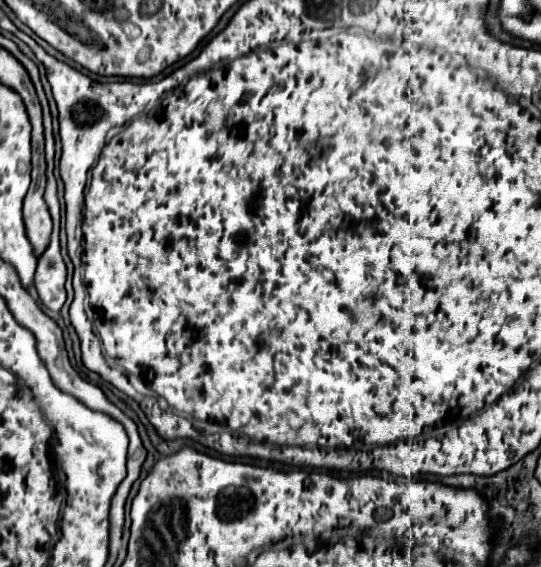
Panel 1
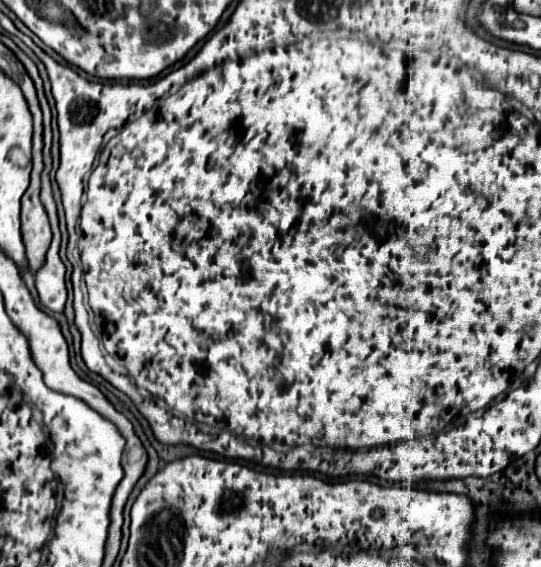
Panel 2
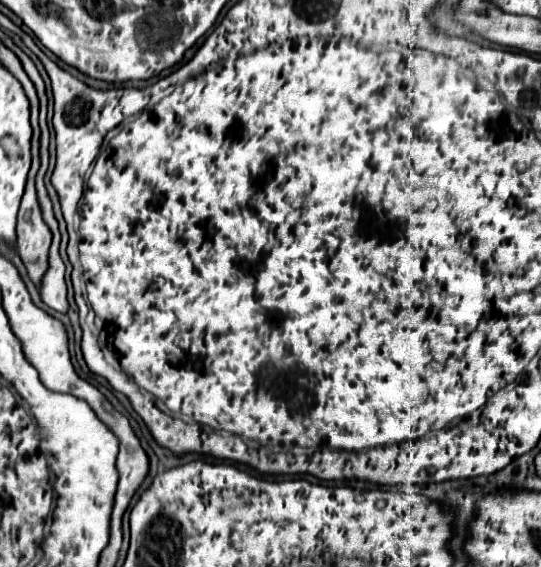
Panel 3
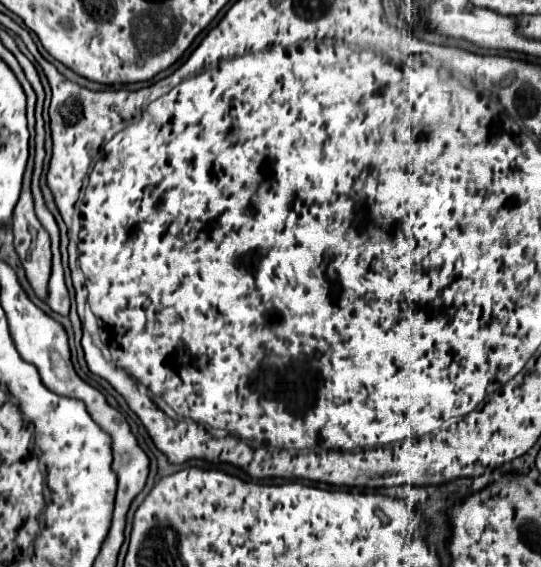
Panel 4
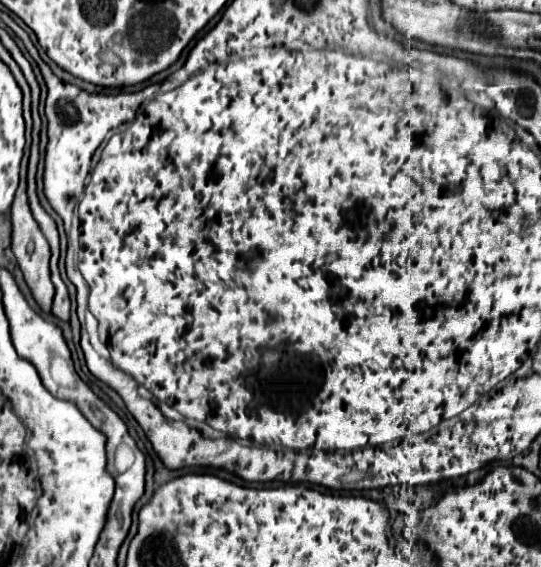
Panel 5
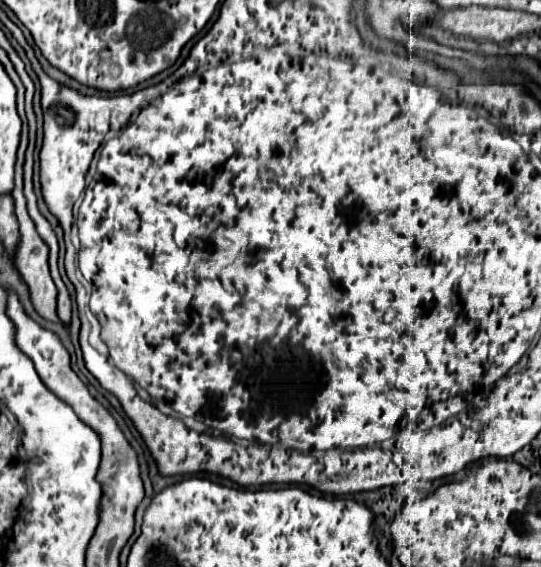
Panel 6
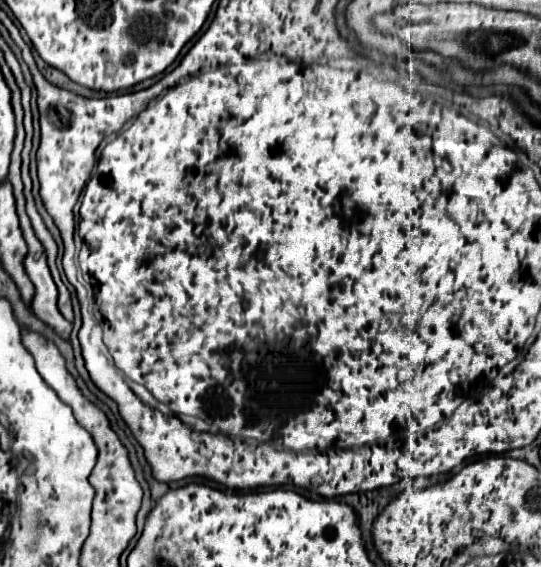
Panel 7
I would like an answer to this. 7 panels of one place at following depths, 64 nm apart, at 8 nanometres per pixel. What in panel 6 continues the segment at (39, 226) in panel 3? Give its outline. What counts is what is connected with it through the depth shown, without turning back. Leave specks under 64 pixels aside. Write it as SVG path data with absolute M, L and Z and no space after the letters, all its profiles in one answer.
M22 158L16 160L16 170L14 170L14 190L12 190L12 198L14 198L14 206L16 206L16 216L18 216L18 224L20 224L20 246L18 246L18 254L16 254L16 268L22 274L22 280L28 284L30 288L30 298L34 304L34 310L44 318L50 320L54 324L62 324L62 320L56 314L56 284L52 282L50 270L48 270L48 246L44 244L44 240L38 236L32 218L26 212L26 198L22 194Z

